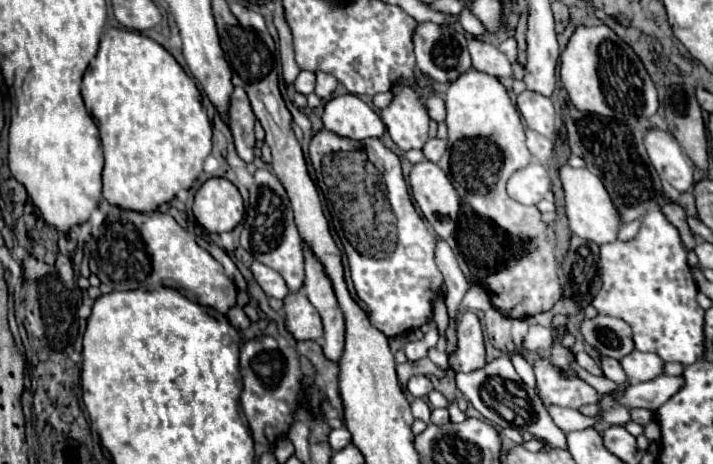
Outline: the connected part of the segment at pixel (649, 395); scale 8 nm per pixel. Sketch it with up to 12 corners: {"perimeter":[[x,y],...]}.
{"perimeter":[[684,377],[630,385],[616,399],[624,407],[656,411],[684,385]]}

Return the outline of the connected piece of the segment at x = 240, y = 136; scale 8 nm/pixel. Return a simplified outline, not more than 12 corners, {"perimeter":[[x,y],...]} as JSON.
{"perimeter":[[242,87],[232,93],[230,131],[238,155],[254,161],[254,113]]}

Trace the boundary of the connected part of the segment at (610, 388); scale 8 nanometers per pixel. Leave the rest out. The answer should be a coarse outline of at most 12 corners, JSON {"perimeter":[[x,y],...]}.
{"perimeter":[[574,363],[574,369],[598,393],[614,393],[616,383],[594,377]]}

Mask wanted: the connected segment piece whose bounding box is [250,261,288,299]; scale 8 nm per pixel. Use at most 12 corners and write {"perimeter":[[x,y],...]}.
{"perimeter":[[260,261],[250,265],[254,279],[268,297],[284,299],[282,275]]}

